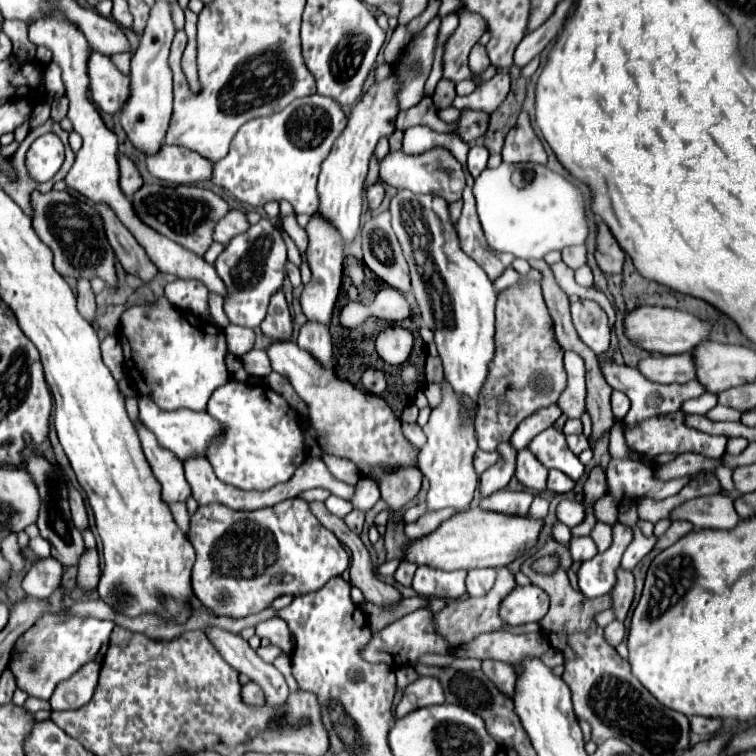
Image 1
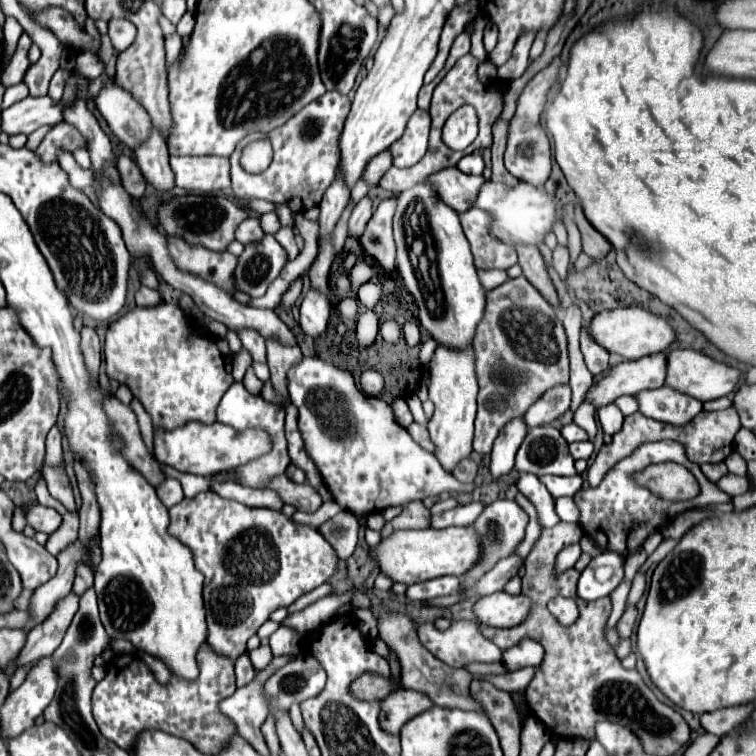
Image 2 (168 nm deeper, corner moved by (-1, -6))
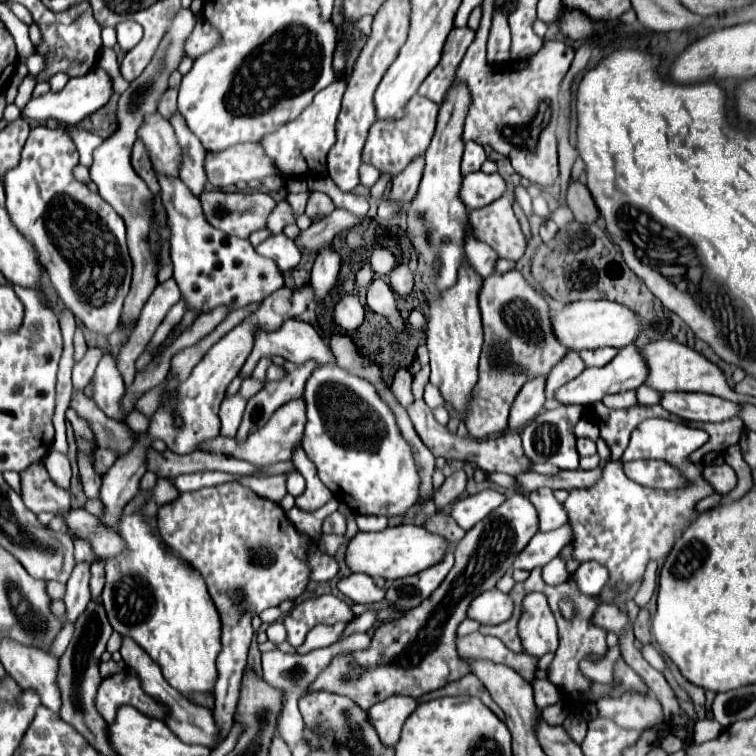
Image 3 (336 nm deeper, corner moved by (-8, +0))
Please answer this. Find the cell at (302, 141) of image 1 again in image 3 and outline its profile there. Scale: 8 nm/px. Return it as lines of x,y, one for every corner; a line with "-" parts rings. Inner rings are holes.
334,82
328,88
324,88
322,92
318,92
312,100
312,104
292,122
284,124
280,130
266,134
262,138
262,146
266,150
266,154
274,160
274,164
278,166
280,174
284,178
302,178
308,176
312,172
318,172
318,176
326,174
326,154
328,150
334,146
336,142
336,118
342,106
342,96
344,96
346,84

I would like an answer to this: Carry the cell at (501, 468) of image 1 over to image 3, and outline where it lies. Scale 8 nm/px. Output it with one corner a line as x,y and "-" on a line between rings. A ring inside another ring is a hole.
536,376
536,380
528,380
528,384
524,384
524,388
520,388
520,392
512,404
512,410
510,410
508,428
522,428
538,412
542,412
542,406
546,400
544,386
546,386
546,378

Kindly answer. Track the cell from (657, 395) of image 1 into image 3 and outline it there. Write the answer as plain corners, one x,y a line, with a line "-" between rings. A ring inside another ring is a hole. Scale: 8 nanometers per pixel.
664,392
660,402
668,412
690,422
720,422
738,416
742,406
704,392

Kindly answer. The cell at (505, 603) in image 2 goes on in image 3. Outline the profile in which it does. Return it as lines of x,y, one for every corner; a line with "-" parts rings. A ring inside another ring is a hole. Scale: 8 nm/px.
488,590
476,596
468,608
468,618
478,624
502,624
512,616
512,600
500,590

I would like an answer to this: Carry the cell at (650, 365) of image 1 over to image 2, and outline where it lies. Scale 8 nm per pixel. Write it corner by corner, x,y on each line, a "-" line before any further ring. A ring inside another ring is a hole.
653,354
641,360
621,362
611,370
607,378
589,388
587,400
591,400
595,408
601,408
605,404
611,404
615,398
623,394
633,396
641,390
661,388
665,386
665,378
667,378
665,354

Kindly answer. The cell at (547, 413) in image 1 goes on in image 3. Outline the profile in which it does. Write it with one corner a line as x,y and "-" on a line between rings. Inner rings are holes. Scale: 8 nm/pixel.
570,350
568,356
564,356
564,360
560,360
560,364
556,364
556,368
552,368
552,372
548,374
546,396
552,398
552,394
556,392
556,388
560,388
560,384
566,384
566,382
574,380
578,374
582,374
584,368
586,368
586,364
578,356
578,352

